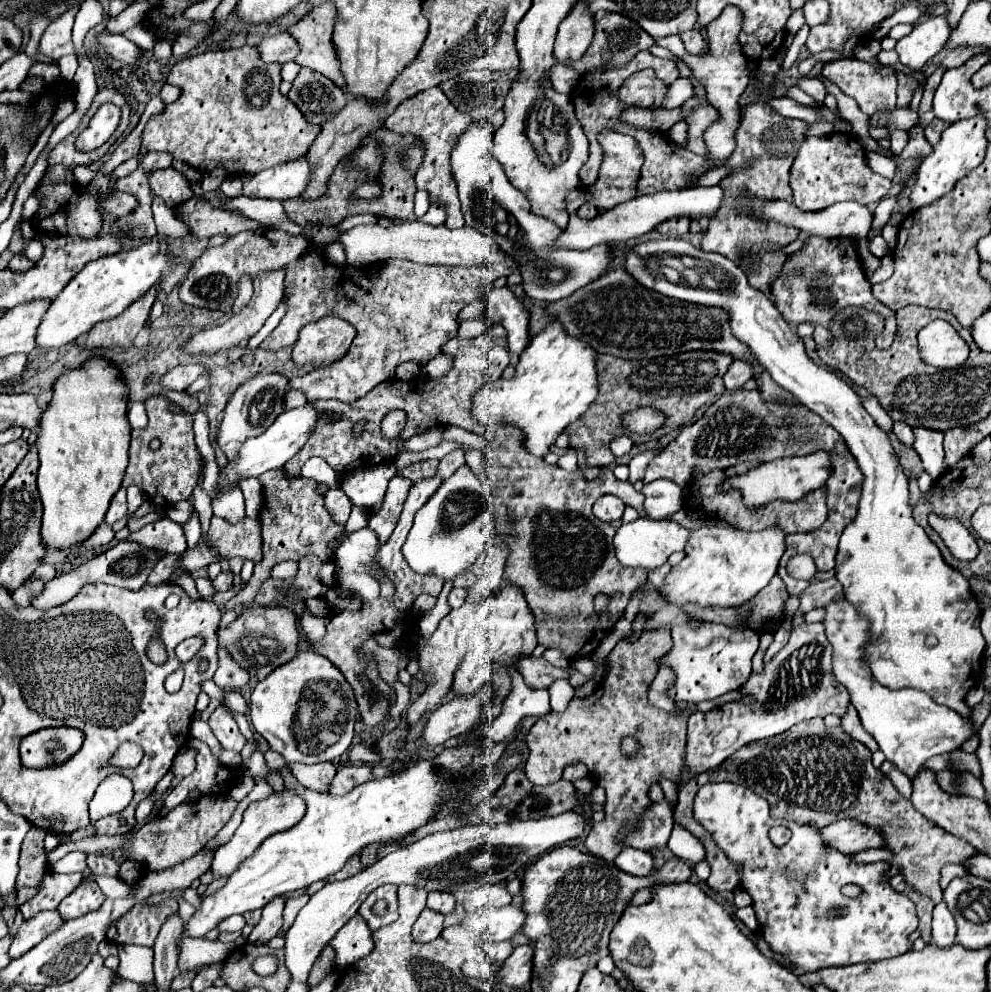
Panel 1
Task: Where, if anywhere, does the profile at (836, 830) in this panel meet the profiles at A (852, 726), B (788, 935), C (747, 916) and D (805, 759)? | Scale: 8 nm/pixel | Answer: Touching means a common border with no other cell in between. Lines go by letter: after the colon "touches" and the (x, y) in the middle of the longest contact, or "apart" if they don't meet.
A: apart
B: touches (822, 838)
C: apart
D: touches (860, 822)

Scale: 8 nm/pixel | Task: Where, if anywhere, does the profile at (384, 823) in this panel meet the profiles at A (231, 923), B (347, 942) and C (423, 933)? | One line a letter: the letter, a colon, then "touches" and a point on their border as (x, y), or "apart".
A: touches (229, 916)
B: apart
C: apart

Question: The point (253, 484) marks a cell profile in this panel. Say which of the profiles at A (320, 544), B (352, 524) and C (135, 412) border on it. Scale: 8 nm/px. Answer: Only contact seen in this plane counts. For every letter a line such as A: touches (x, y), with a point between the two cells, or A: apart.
A: touches (261, 495)
B: apart
C: apart

